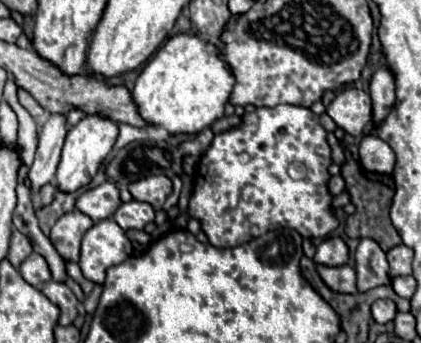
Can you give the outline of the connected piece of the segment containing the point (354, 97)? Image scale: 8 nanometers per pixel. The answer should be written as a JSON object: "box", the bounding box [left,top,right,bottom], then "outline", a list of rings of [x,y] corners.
{"box":[327,86,373,135],"outline":[[[354,86],[346,87],[329,103],[327,115],[349,135],[361,135],[373,119],[371,95]]]}

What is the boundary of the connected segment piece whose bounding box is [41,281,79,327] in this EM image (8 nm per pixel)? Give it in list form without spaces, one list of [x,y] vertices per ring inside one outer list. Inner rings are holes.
[[[49,281],[49,283],[43,285],[41,291],[47,295],[47,299],[51,303],[55,303],[61,309],[59,323],[63,327],[71,325],[77,319],[77,315],[79,315],[79,311],[77,311],[79,301],[77,301],[77,297],[73,295],[73,291],[65,283],[53,283],[53,281]]]

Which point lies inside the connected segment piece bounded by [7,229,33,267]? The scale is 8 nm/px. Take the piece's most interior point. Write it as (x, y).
(20, 247)

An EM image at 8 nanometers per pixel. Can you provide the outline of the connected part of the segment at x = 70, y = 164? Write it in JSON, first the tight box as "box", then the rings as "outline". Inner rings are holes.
{"box":[57,113,119,193],"outline":[[[99,113],[87,115],[77,125],[73,125],[67,133],[63,153],[61,153],[61,163],[57,169],[59,189],[69,193],[69,191],[75,191],[75,189],[87,185],[93,179],[93,175],[97,173],[101,161],[109,155],[111,147],[115,145],[117,135],[119,135],[119,125],[115,121],[111,121],[109,117],[101,117]]]}

